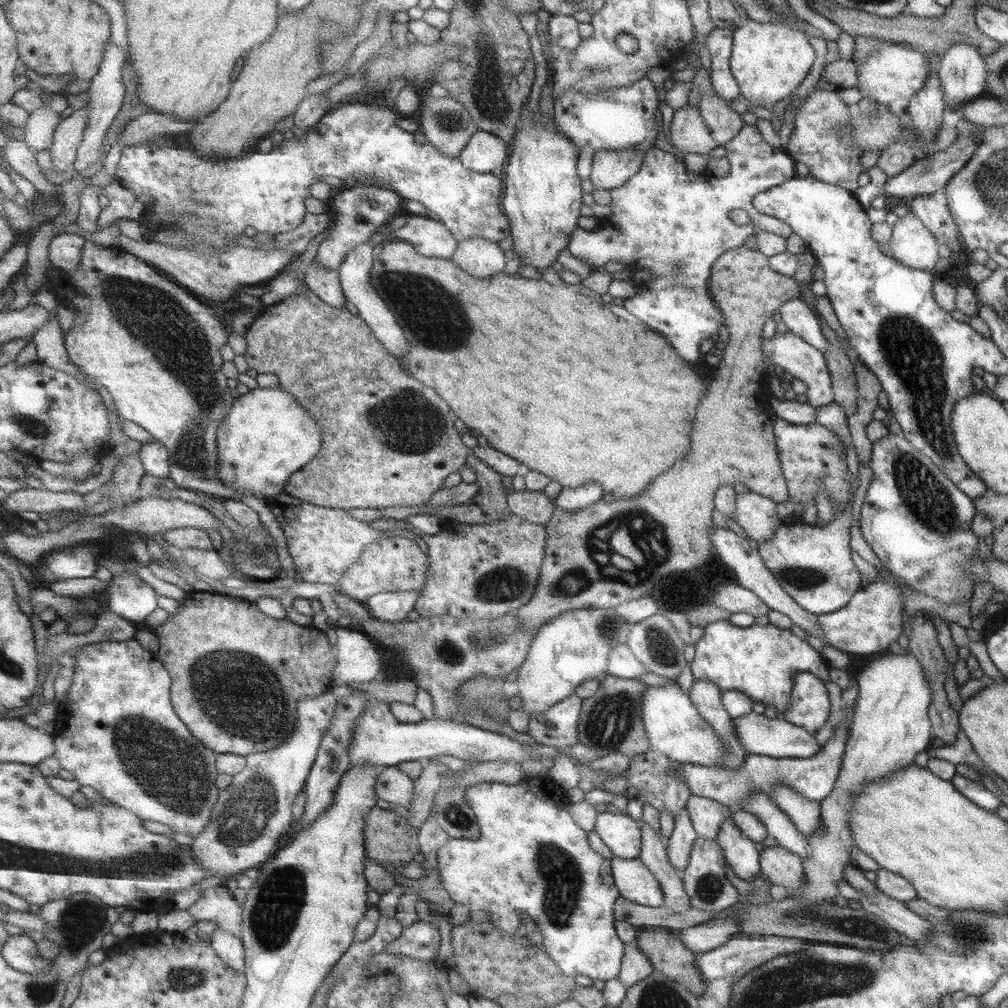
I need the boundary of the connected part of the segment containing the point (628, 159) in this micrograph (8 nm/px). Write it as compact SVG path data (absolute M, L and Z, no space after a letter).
M640 148L627 150L598 150L593 153L590 175L593 188L611 190L631 178L643 162L644 153Z

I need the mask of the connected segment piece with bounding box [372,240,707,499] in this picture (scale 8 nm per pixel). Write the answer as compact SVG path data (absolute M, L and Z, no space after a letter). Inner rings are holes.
M387 241L374 262L372 283L377 292L387 301L399 324L407 328L406 335L411 342L411 352L403 364L407 372L428 387L434 388L455 411L455 414L474 434L487 439L489 447L501 452L527 469L545 475L551 481L559 483L563 488L575 489L587 483L599 483L604 493L609 492L616 499L633 499L649 487L653 479L665 473L689 453L689 433L695 418L696 408L701 397L706 393L707 381L693 370L685 360L681 360L678 352L653 329L645 326L633 330L631 324L611 313L593 297L575 293L567 287L551 285L530 273L505 273L490 278L475 278L465 272L452 259L429 258L419 254L415 245L409 242ZM425 368L457 368L457 370L425 370Z

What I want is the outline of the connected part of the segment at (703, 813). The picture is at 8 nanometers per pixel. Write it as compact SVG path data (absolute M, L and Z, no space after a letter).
M690 795L684 809L689 815L692 827L697 836L713 840L718 826L731 815L728 806L719 804L716 800L704 796Z

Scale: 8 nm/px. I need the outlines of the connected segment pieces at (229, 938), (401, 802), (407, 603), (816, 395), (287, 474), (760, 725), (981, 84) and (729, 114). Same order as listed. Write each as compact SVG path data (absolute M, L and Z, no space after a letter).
M216 929L210 944L215 948L218 957L221 957L227 966L234 968L237 973L246 971L246 949L242 938L227 931Z
M386 766L380 771L378 795L392 806L409 809L416 797L416 780L398 766Z
M419 591L380 592L371 596L366 604L379 620L405 621L409 612L416 610L420 595Z
M788 331L783 334L775 332L771 339L762 339L762 353L765 360L771 360L773 365L777 364L785 372L791 374L793 378L805 383L806 402L812 407L817 408L833 401L831 375L820 350L813 348L813 346Z
M283 387L250 389L240 394L218 431L221 480L241 494L259 499L286 492L289 479L310 464L323 447L323 429L299 399Z
M749 714L732 720L736 736L748 753L770 756L773 758L811 758L817 754L821 746L815 735L800 726L795 726L781 720L779 717L767 719L763 714Z
M957 43L949 47L939 58L936 72L943 103L949 111L977 99L986 90L985 63L974 46Z
M701 65L693 75L691 86L694 86L698 92L699 103L697 106L705 126L709 129L711 138L723 147L744 125L741 117L730 110L724 100L717 97L713 91L710 77Z

